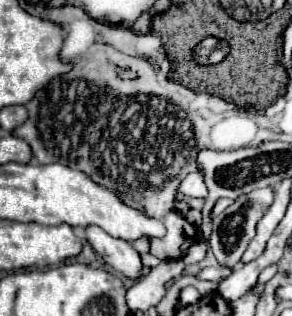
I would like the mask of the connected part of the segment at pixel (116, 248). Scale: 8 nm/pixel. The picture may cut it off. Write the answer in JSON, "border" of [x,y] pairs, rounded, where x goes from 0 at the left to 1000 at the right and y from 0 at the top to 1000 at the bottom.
{"border":[[[336,715],[295,722],[295,759],[322,778],[322,791],[349,810],[356,835],[370,835],[384,854],[411,861],[438,886],[473,886],[486,873],[486,816],[432,759],[384,753]]]}

